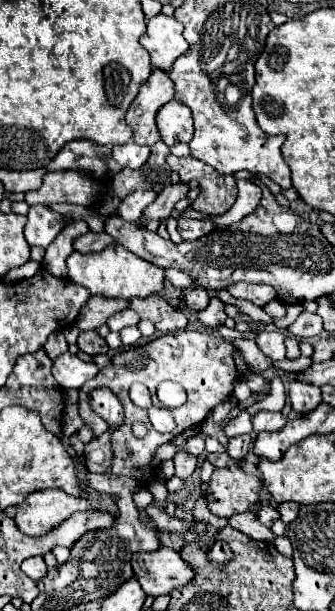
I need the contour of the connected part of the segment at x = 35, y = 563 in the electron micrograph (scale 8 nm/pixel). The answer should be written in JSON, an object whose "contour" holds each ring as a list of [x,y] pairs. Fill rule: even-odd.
{"contour":[[[28,557],[24,563],[22,563],[22,571],[32,579],[32,581],[38,581],[46,575],[46,563],[42,557]]]}

